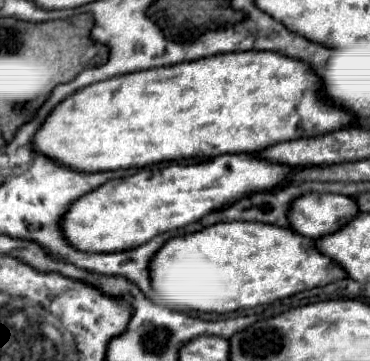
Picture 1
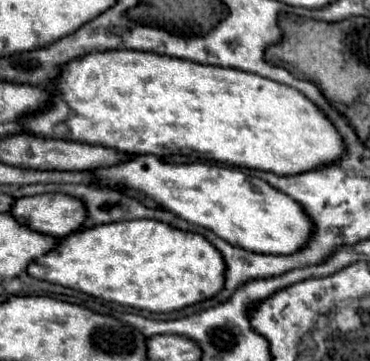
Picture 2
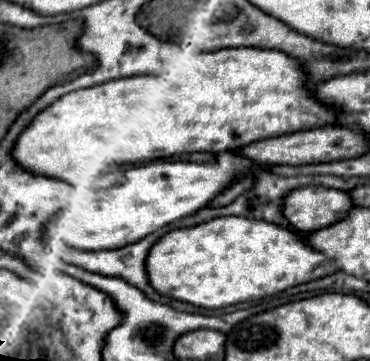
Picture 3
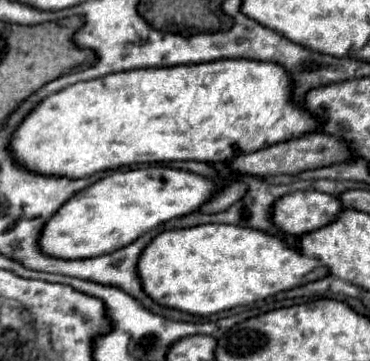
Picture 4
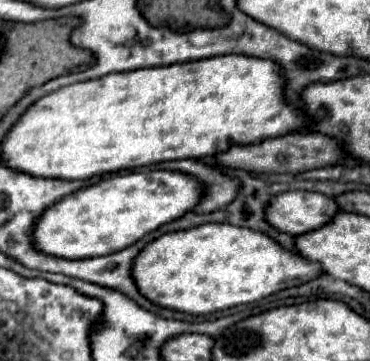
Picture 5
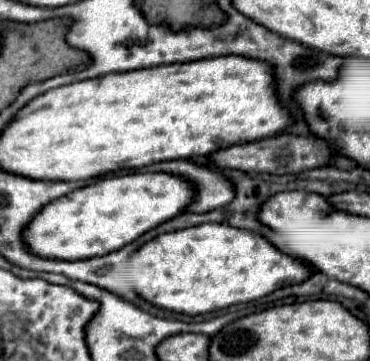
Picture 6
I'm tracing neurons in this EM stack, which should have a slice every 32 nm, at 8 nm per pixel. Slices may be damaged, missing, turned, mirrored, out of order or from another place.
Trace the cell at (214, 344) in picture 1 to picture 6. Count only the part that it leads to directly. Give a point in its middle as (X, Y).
(183, 350)

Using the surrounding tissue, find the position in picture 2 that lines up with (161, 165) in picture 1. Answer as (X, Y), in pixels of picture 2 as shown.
(209, 162)

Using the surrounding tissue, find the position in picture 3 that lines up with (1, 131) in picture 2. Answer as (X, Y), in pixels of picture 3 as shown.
(368, 121)

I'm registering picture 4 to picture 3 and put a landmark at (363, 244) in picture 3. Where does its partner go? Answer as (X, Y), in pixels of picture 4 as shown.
(358, 248)

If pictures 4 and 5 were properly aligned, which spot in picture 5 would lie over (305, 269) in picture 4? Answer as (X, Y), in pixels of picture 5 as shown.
(306, 270)

